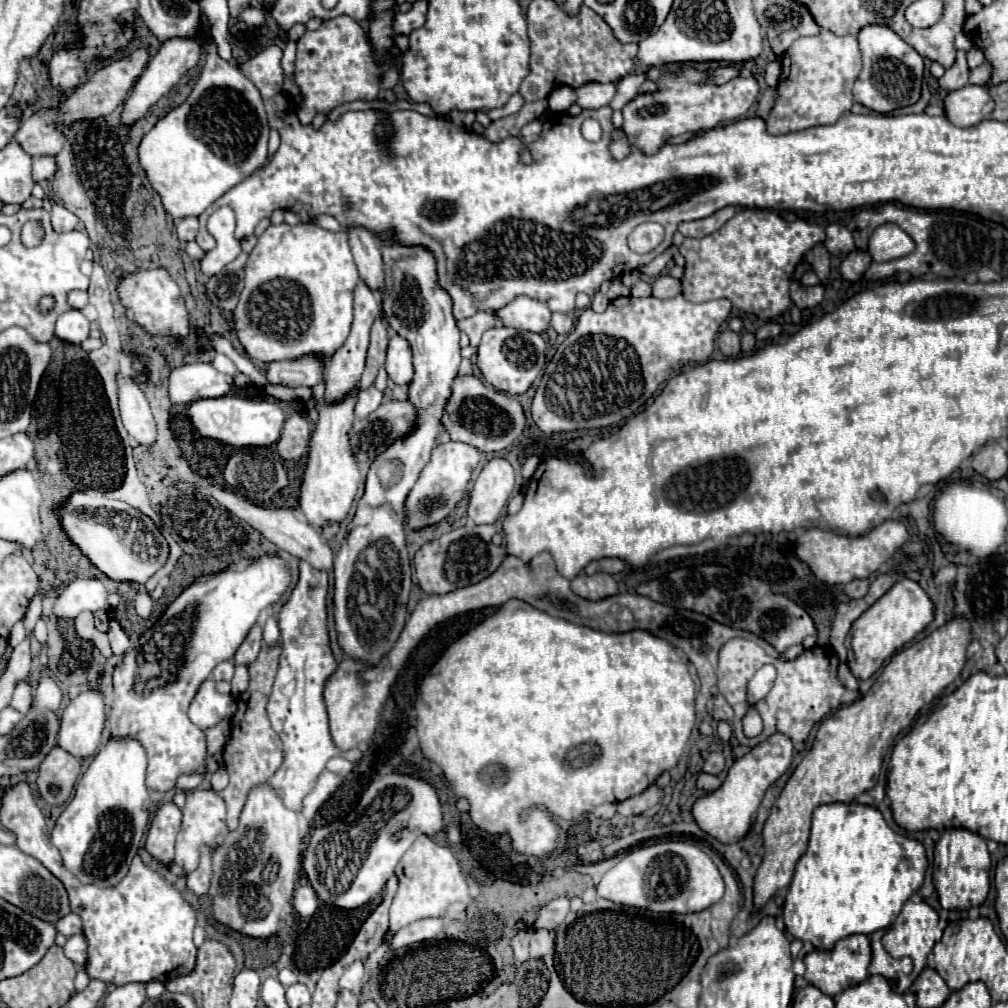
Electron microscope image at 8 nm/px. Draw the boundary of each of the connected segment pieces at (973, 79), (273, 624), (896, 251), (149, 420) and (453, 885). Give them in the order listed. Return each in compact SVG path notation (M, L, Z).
M982 64L978 70L970 70L970 84L984 86L988 78L990 78L990 66L988 64Z
M276 618L266 620L266 624L264 624L264 644L266 646L276 646L278 638L280 638L280 630L278 630Z
M888 224L874 230L868 242L868 254L874 262L886 262L894 258L902 258L914 250L912 238L898 226Z
M118 376L118 384L120 384L118 400L120 400L120 414L124 428L138 444L148 448L154 446L158 434L156 422L142 388L132 378L126 376Z
M418 836L414 840L414 844L408 848L408 852L402 856L402 860L396 866L396 876L398 876L398 894L394 896L394 902L390 906L390 932L396 934L400 928L418 922L422 918L442 918L444 922L450 920L458 920L470 906L472 896L468 892L468 884L466 878L460 870L458 860L454 858L454 854L450 852L450 848L446 846L438 846L436 842L432 842L428 836Z

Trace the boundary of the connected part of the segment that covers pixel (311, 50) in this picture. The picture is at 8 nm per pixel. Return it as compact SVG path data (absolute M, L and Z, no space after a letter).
M348 16L326 20L318 30L306 30L306 34L298 40L294 66L294 82L302 92L302 106L298 110L302 124L310 124L315 116L313 114L318 112L327 116L344 102L372 101L378 98L380 68L372 58L366 32Z

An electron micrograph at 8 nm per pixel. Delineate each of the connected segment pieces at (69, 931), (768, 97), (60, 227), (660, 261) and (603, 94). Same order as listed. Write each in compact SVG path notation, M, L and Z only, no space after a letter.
M70 912L70 914L66 914L64 918L60 918L60 920L56 922L56 930L58 930L60 934L64 934L64 936L80 934L80 932L82 932L82 920L78 918L78 914Z
M766 88L766 92L760 96L758 100L758 108L756 108L756 118L762 118L766 120L772 106L774 106L774 100L776 100L776 90L774 88Z
M54 204L50 216L52 216L52 228L54 228L56 232L70 232L70 230L78 228L78 222L80 222L80 220L78 220L72 212L68 212L62 204Z
M675 245L670 246L663 254L656 257L649 264L638 268L641 274L657 277L666 265L679 254L679 249Z
M590 84L590 86L580 86L576 90L578 94L578 104L582 108L602 108L612 102L616 96L616 84Z

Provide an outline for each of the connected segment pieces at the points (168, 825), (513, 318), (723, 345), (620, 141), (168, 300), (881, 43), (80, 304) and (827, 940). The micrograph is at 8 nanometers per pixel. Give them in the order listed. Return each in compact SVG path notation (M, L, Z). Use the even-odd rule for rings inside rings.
M166 802L164 806L158 808L150 824L148 838L146 838L146 850L162 866L170 866L174 860L174 840L180 830L180 822L182 822L180 810L172 802Z
M520 296L512 300L508 306L496 310L496 314L500 316L504 326L516 330L528 330L536 334L548 332L550 318L552 318L552 310L544 302L532 300L528 296Z
M724 330L718 338L718 346L726 358L736 358L740 354L740 336L732 330Z
M621 111L614 112L612 124L614 124L614 134L610 138L610 156L614 160L622 160L622 158L630 156L630 148L632 146L630 146L630 142L628 142L628 138L626 138L622 128L623 116Z
M158 268L158 270L144 270L144 272L128 274L120 282L118 292L126 306L128 316L134 322L142 324L144 330L148 330L150 334L158 334L158 336L166 336L166 334L186 336L186 334L190 334L192 328L188 322L188 312L184 308L184 302L180 298L180 290L166 270Z
M866 26L858 32L858 44L864 60L864 68L854 84L854 100L874 112L890 114L898 108L912 106L920 100L924 58L908 46L896 32L886 26Z
M74 290L68 294L68 306L74 310L82 310L88 304L88 294L82 290Z
M824 804L812 814L812 834L806 852L796 864L792 884L788 888L782 918L786 932L802 940L814 950L832 950L834 944L850 934L870 936L876 930L888 928L898 918L904 902L922 886L926 874L924 846L912 838L896 834L874 806L862 804Z

